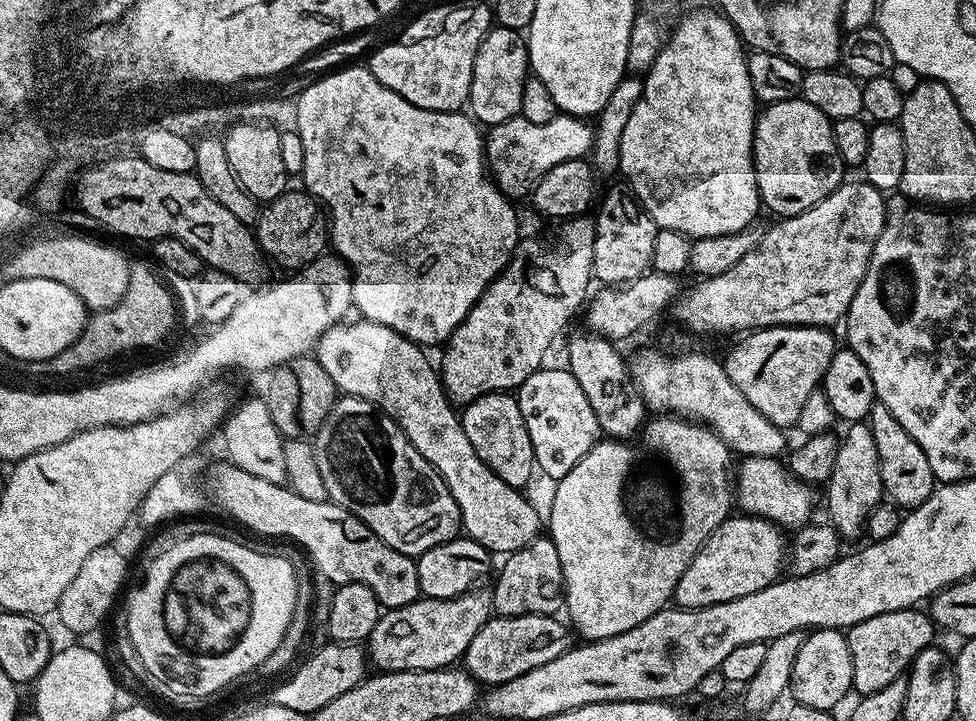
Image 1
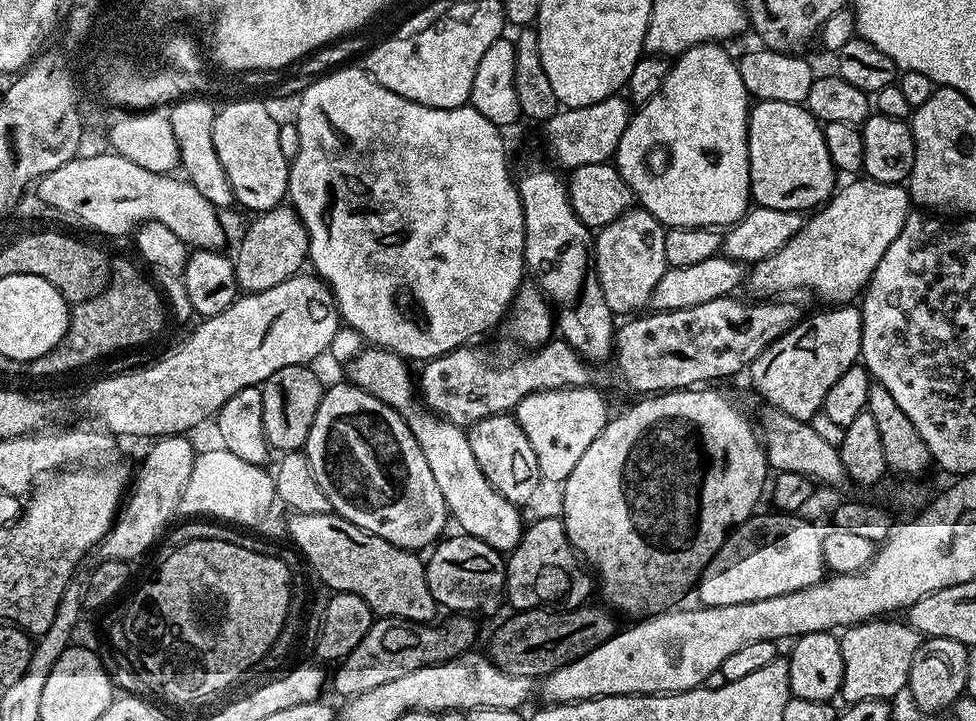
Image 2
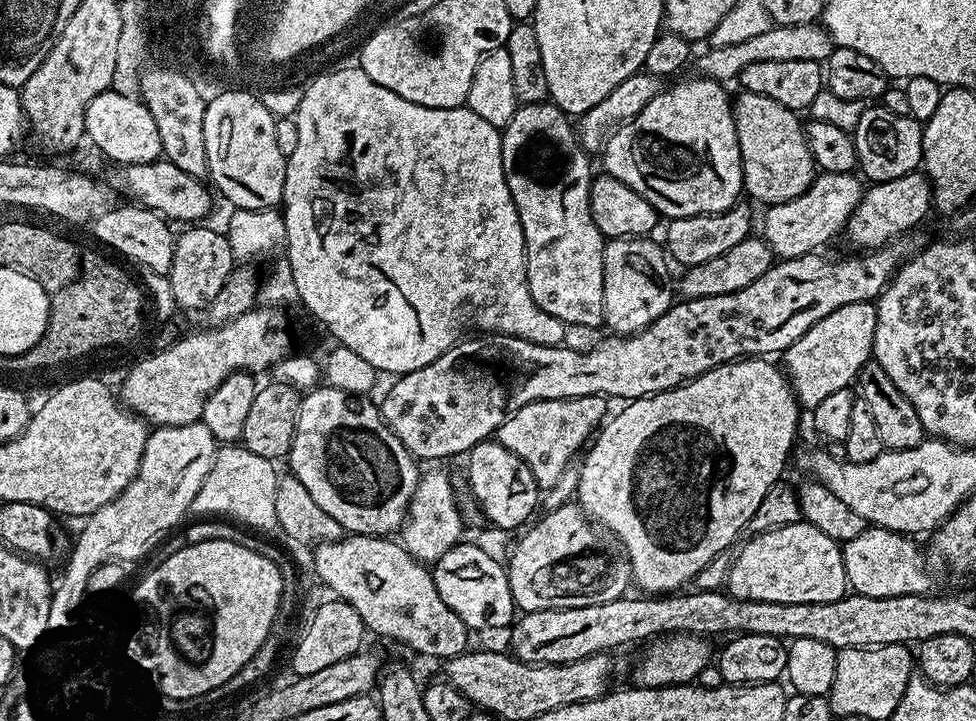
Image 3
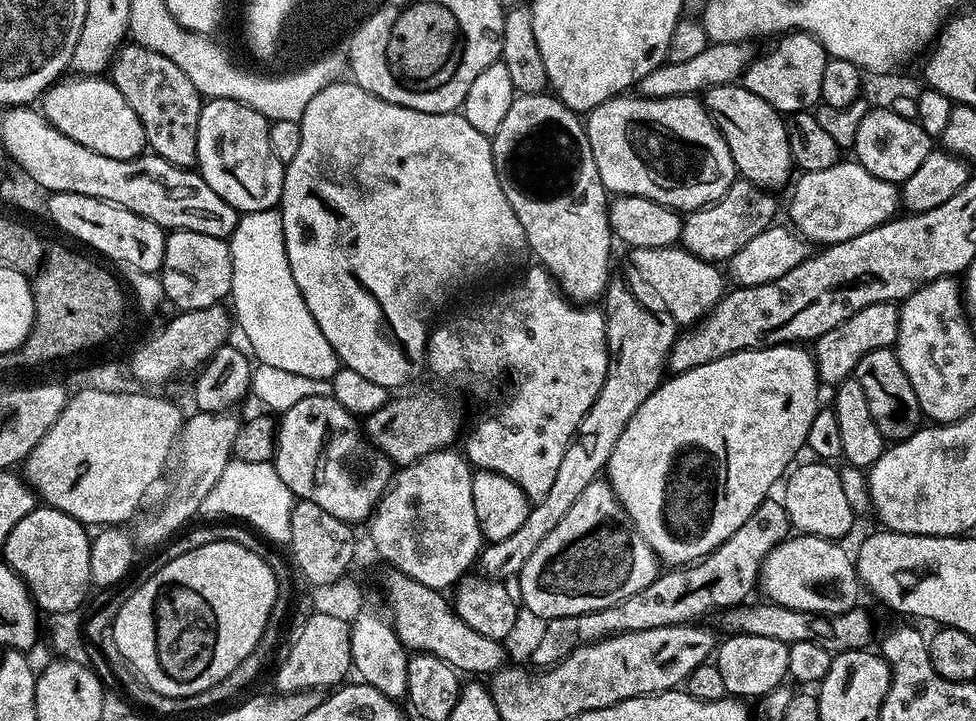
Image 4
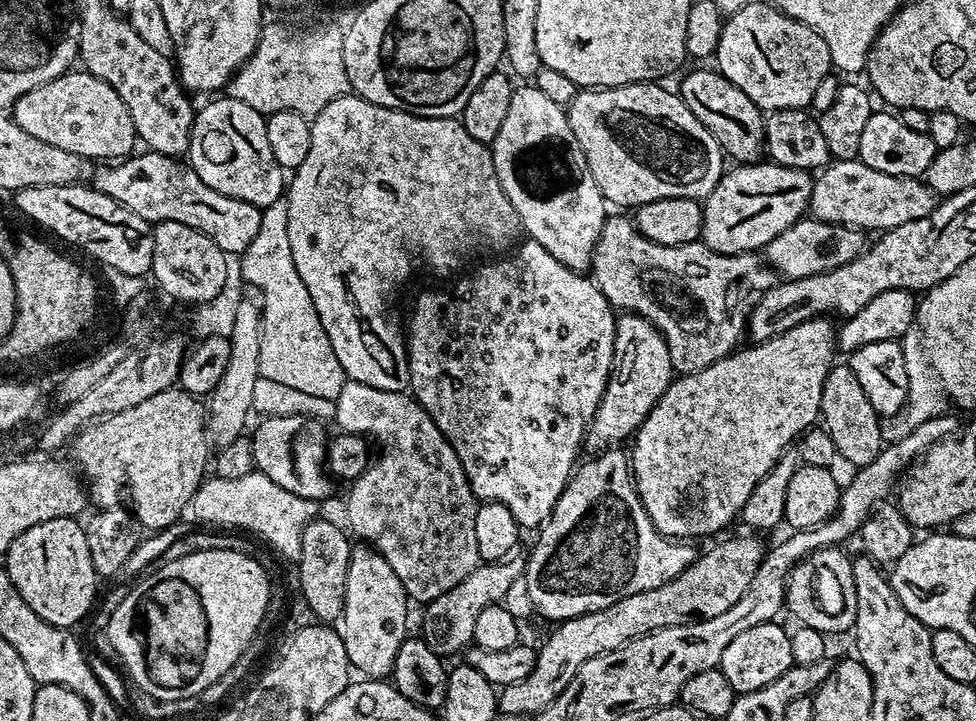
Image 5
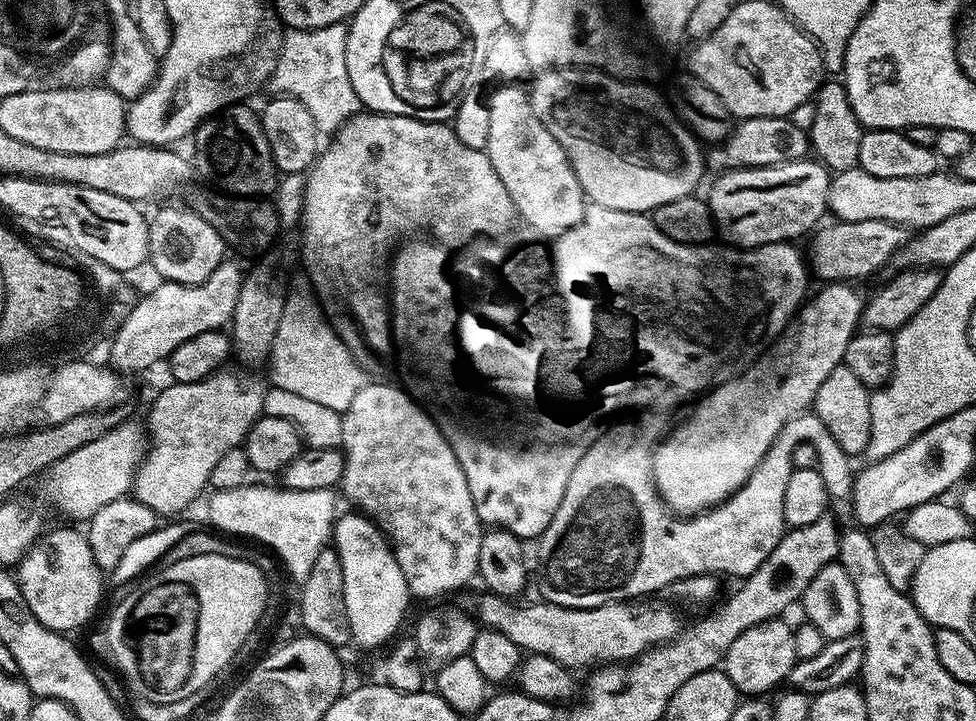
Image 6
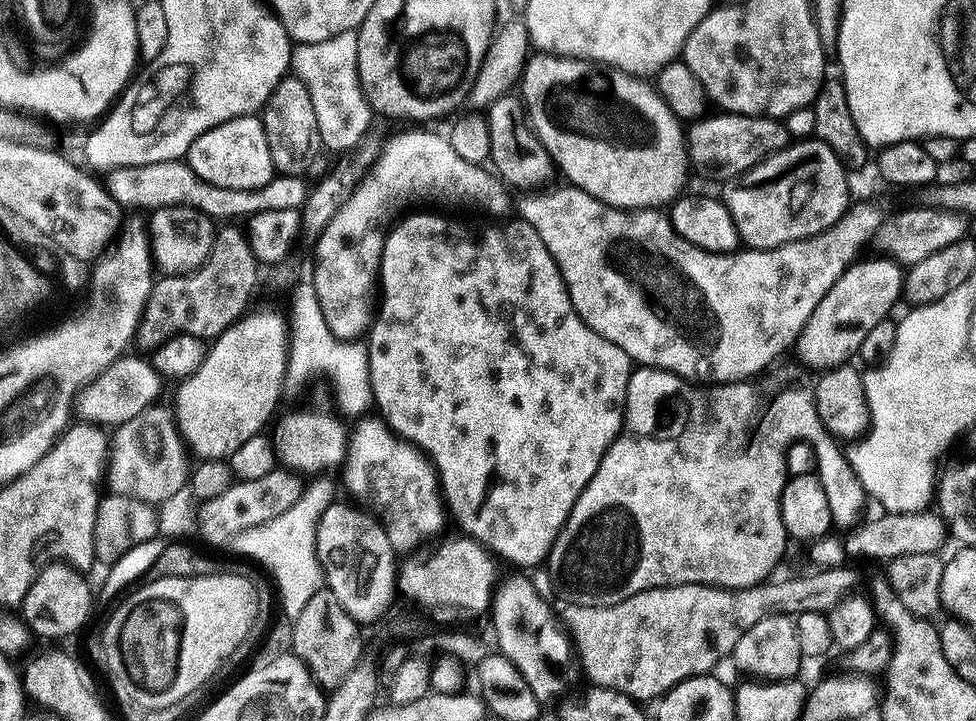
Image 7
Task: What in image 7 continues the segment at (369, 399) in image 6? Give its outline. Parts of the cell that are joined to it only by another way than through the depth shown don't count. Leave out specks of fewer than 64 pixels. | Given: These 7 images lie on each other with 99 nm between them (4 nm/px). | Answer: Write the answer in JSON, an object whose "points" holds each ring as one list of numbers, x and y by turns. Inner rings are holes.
{"points":[[376,414,372,415,357,419,356,429,351,429,348,437,348,455,344,457,342,465,344,484,353,496,351,499,363,505,380,521,392,548,398,554,404,554,404,551,416,547,441,530,444,524,444,510,446,514,446,500,442,495,442,483,432,460,411,440,406,440,393,431,386,419]]}

